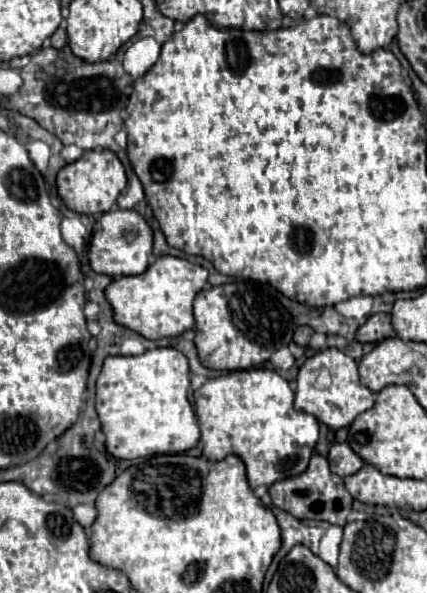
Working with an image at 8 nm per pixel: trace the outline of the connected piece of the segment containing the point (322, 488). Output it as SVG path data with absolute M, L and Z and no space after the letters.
M313 454L309 468L301 476L293 476L289 480L281 480L269 488L269 494L273 498L273 504L279 508L285 508L289 514L297 516L299 520L323 520L329 524L345 526L347 524L347 514L351 512L353 496L347 492L343 478L333 474L329 470L327 458Z

